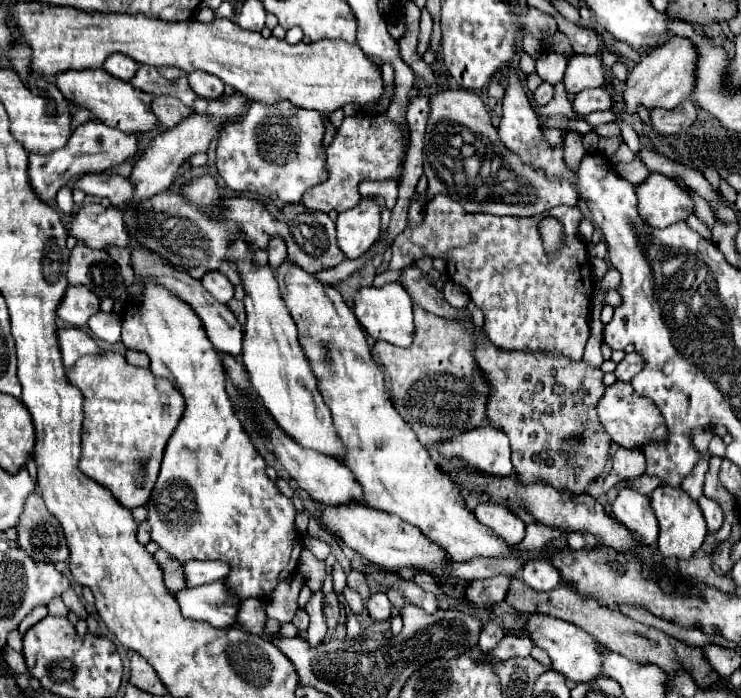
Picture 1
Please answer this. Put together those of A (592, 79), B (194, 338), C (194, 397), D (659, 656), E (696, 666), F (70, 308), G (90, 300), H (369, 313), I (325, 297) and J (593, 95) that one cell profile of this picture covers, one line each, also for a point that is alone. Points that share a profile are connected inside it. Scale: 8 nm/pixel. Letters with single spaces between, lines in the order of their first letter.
A
B C
D E
F G
H
I
J

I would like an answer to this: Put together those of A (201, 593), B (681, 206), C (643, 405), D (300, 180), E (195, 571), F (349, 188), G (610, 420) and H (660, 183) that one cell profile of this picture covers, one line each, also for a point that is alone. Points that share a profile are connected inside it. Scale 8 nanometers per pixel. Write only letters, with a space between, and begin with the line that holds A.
A
B H
C G
D
E
F

